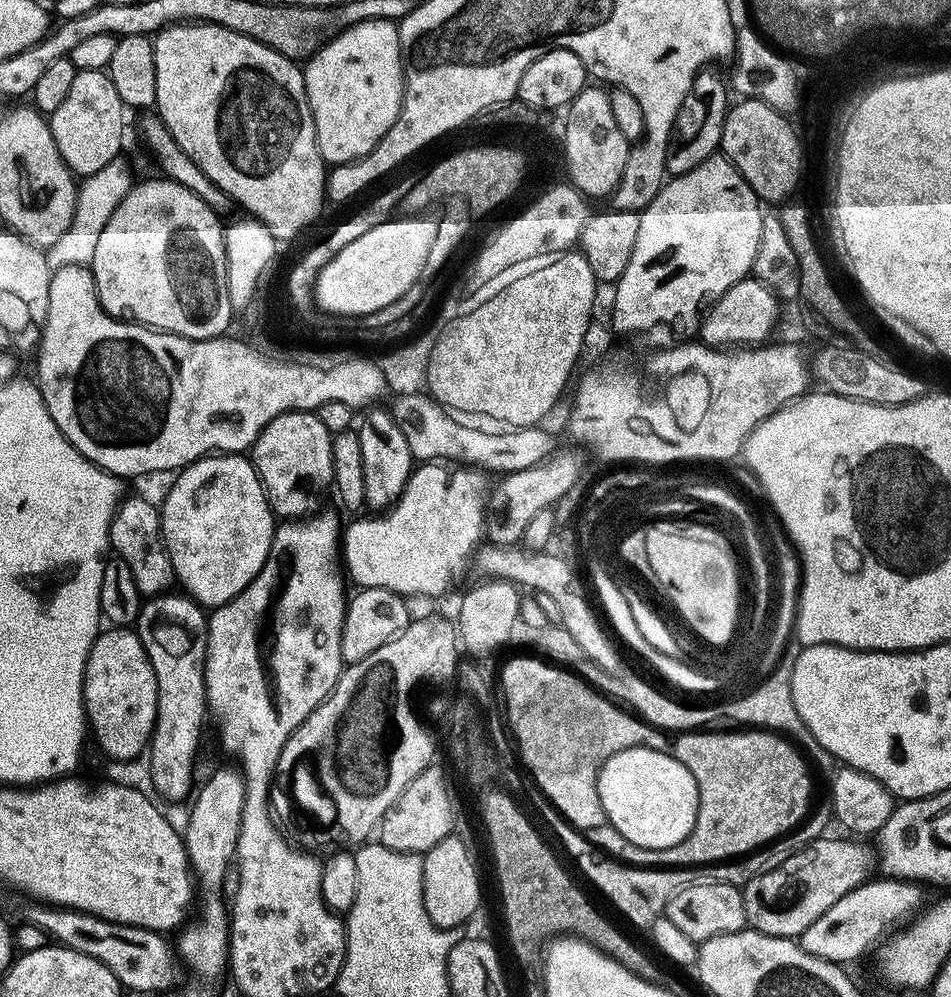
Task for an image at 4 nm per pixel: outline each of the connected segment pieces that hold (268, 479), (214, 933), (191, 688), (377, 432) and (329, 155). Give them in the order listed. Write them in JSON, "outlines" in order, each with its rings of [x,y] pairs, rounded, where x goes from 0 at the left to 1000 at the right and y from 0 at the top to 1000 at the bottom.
{"outlines":[[[[320,415],[294,417],[284,423],[284,427],[280,427],[267,450],[269,474],[282,488],[282,505],[286,507],[286,513],[291,519],[303,524],[327,519],[336,510],[336,493],[343,492],[352,482],[352,463],[348,456],[342,455],[347,449],[347,434],[343,427],[335,424],[331,426],[332,449],[341,453],[340,457],[332,453],[327,439],[324,438],[324,421],[325,418]]],[[[231,772],[207,793],[205,806],[200,816],[198,832],[193,835],[198,862],[208,884],[208,891],[219,900],[215,903],[215,923],[203,922],[188,936],[187,959],[198,966],[215,983],[227,983],[242,971],[242,915],[236,911],[231,898],[246,867],[249,845],[252,840],[254,816],[258,814],[259,780],[252,773]]],[[[169,596],[161,598],[147,611],[147,624],[145,627],[145,637],[158,664],[162,668],[162,676],[166,680],[166,692],[168,693],[168,707],[166,708],[166,720],[164,721],[164,733],[160,735],[160,745],[158,747],[158,758],[160,754],[160,786],[164,789],[164,794],[168,798],[174,798],[177,802],[193,802],[198,797],[203,797],[207,789],[206,784],[206,761],[210,758],[210,741],[215,738],[215,721],[220,721],[221,713],[218,700],[218,686],[215,683],[216,662],[219,658],[219,626],[220,619],[216,611],[211,610],[201,598],[197,596]]],[[[390,410],[381,429],[376,434],[381,447],[381,459],[383,467],[383,483],[386,509],[393,514],[404,514],[411,510],[421,501],[433,474],[437,470],[437,460],[426,433],[421,425],[408,412]]],[[[390,20],[361,29],[341,49],[333,51],[320,68],[322,94],[332,127],[332,137],[341,163],[345,166],[373,164],[388,156],[410,134],[425,105],[426,79],[421,54],[421,30],[411,20]]]]}

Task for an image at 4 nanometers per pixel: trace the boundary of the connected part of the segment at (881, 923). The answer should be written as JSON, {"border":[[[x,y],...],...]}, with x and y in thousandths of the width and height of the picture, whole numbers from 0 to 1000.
{"border":[[[924,881],[925,883],[915,883],[912,887],[907,887],[902,893],[896,894],[885,901],[876,912],[871,913],[869,917],[856,925],[852,929],[852,933],[841,942],[842,951],[848,953],[850,957],[873,964],[875,967],[892,969],[894,965],[900,965],[909,960],[914,954],[914,957],[928,944],[927,940],[934,932],[940,927],[948,924],[951,921],[960,920],[967,912],[972,905],[973,892],[962,884],[939,883],[937,881]]]}

